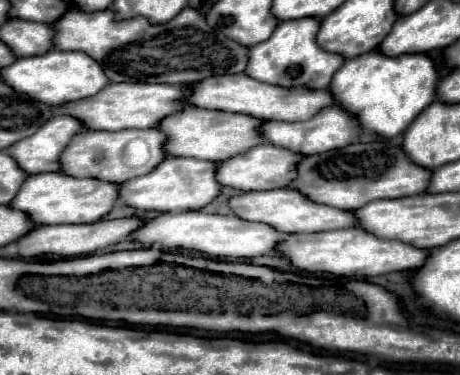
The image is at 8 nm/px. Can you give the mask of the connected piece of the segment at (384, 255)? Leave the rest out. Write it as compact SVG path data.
M358 227L354 229L334 229L322 233L296 233L284 235L282 241L276 243L276 251L286 257L296 271L304 273L330 273L334 277L376 277L396 271L410 271L424 263L426 251L416 249L402 241L378 239Z

